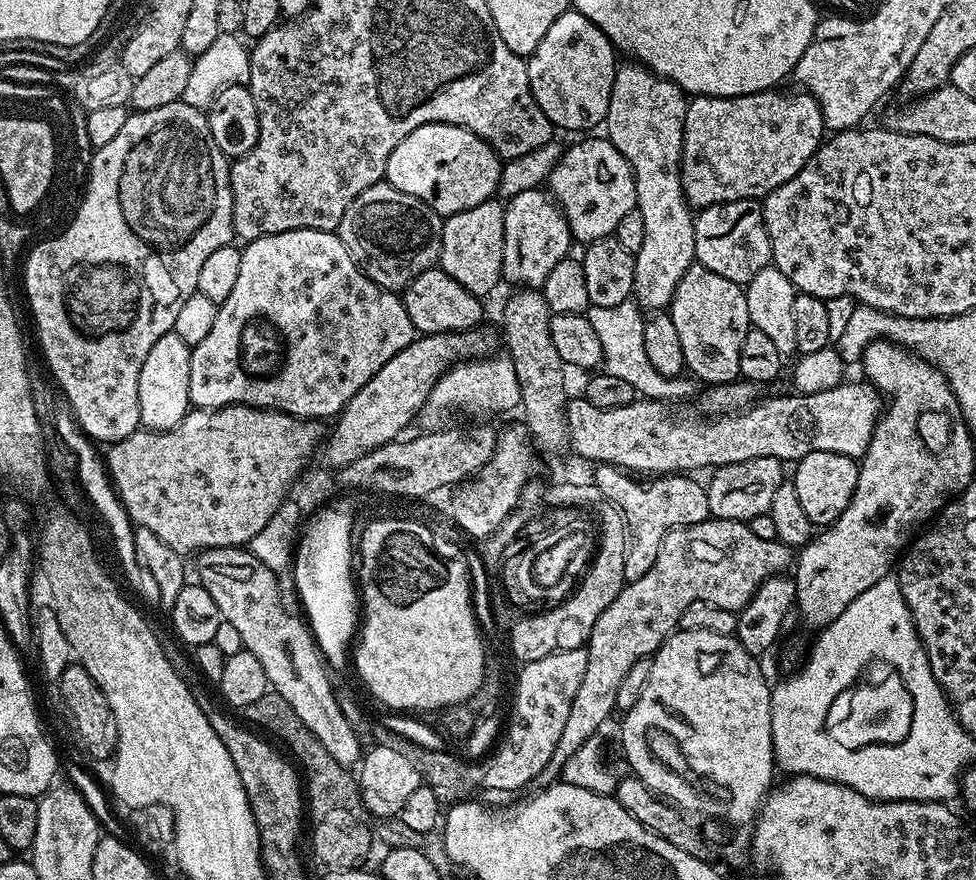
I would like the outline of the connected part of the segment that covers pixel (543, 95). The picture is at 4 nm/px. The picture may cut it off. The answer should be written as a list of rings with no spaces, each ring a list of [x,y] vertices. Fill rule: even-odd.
[[[569,10],[546,30],[538,50],[527,57],[530,90],[538,106],[557,129],[584,134],[595,124],[603,125],[610,106],[610,90],[618,67],[618,53],[608,36],[581,12]]]

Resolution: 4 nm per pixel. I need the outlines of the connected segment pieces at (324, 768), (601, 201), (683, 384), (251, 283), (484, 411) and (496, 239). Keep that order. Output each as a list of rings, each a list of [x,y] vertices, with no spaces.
[[[269,690],[257,702],[252,702],[244,708],[242,714],[252,723],[266,728],[286,742],[290,746],[291,752],[302,764],[306,772],[306,774],[304,773],[304,784],[308,814],[313,821],[324,820],[332,811],[355,813],[361,807],[360,785],[357,777],[349,769],[334,761],[322,742],[319,742],[318,738],[315,738],[314,734],[307,729],[306,724],[294,713],[293,707],[281,695]]]
[[[580,138],[577,144],[572,144],[569,148],[565,147],[560,154],[560,161],[554,166],[554,170],[549,174],[546,181],[546,188],[549,193],[554,197],[557,204],[560,205],[560,209],[564,212],[566,222],[570,226],[572,231],[573,241],[591,242],[594,240],[601,240],[603,236],[613,235],[618,226],[618,222],[625,214],[630,214],[630,210],[636,206],[636,187],[634,186],[634,174],[632,173],[631,166],[626,162],[626,158],[622,158],[622,154],[618,154],[618,150],[609,142],[606,138],[600,138],[600,140],[584,140],[588,138]]]
[[[633,299],[620,302],[615,306],[594,307],[589,305],[584,315],[592,324],[596,334],[598,334],[600,344],[602,344],[603,369],[616,378],[625,379],[630,386],[635,388],[637,395],[643,399],[677,402],[676,400],[690,396],[694,398],[700,394],[702,386],[695,377],[688,377],[684,374],[672,377],[658,374],[658,370],[655,370],[654,366],[651,365],[642,333],[645,329],[644,321],[646,318],[640,306]]]
[[[299,228],[282,234],[270,234],[257,240],[249,240],[243,245],[240,257],[242,266],[238,270],[238,279],[234,281],[234,290],[230,290],[230,298],[218,305],[214,326],[210,334],[202,338],[202,342],[194,345],[190,358],[190,405],[192,408],[225,408],[231,404],[245,404],[251,408],[273,408],[276,412],[285,412],[305,420],[323,421],[324,416],[335,417],[402,350],[414,339],[414,329],[410,322],[410,314],[406,314],[403,299],[395,291],[379,288],[364,271],[356,265],[354,258],[346,250],[336,232],[323,232]]]
[[[493,354],[478,360],[466,360],[452,365],[442,373],[434,390],[428,395],[428,404],[436,408],[449,408],[452,412],[466,412],[476,418],[492,418],[495,412],[519,409],[520,383],[514,374],[514,362],[506,354]]]
[[[493,198],[478,206],[470,206],[470,210],[462,210],[458,214],[444,220],[442,230],[442,246],[438,266],[458,286],[466,286],[470,294],[487,298],[499,284],[502,284],[502,238],[504,237],[504,204]]]

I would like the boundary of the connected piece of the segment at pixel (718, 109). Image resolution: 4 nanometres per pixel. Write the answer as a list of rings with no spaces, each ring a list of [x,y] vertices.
[[[769,90],[745,96],[692,96],[688,101],[680,177],[682,190],[693,210],[725,204],[731,200],[760,200],[778,186],[790,182],[810,162],[826,139],[822,110],[803,90]]]

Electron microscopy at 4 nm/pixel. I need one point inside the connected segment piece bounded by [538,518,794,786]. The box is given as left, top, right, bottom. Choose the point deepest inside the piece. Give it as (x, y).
(723, 562)

